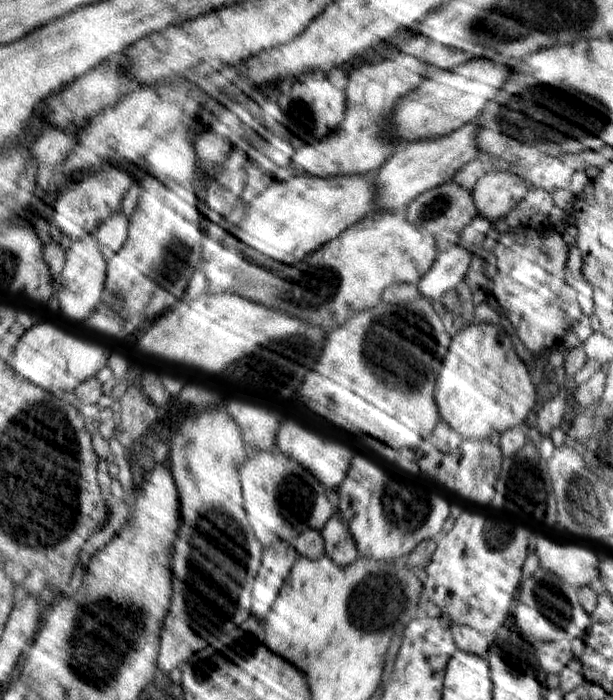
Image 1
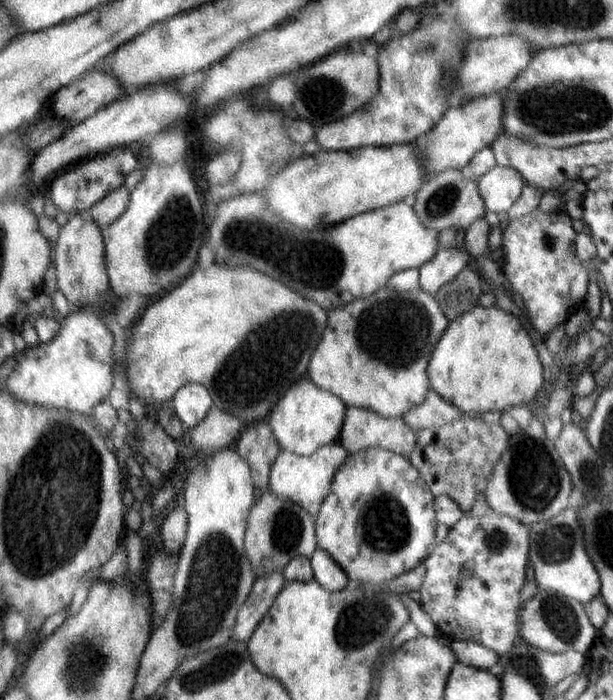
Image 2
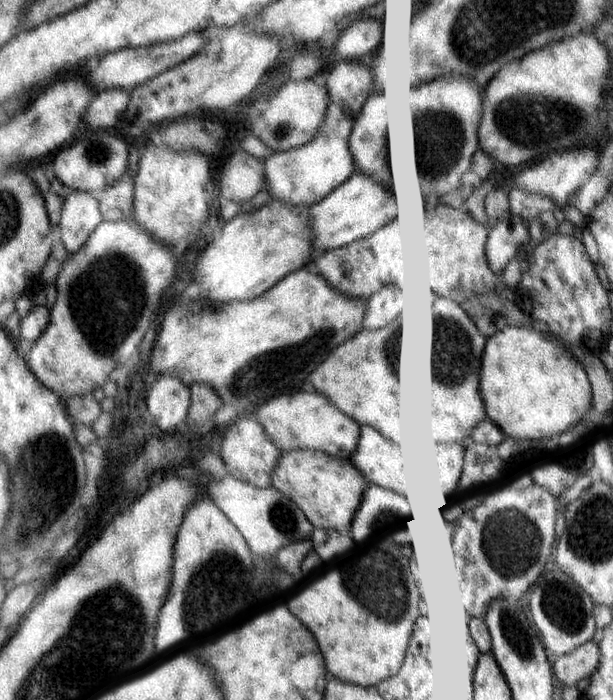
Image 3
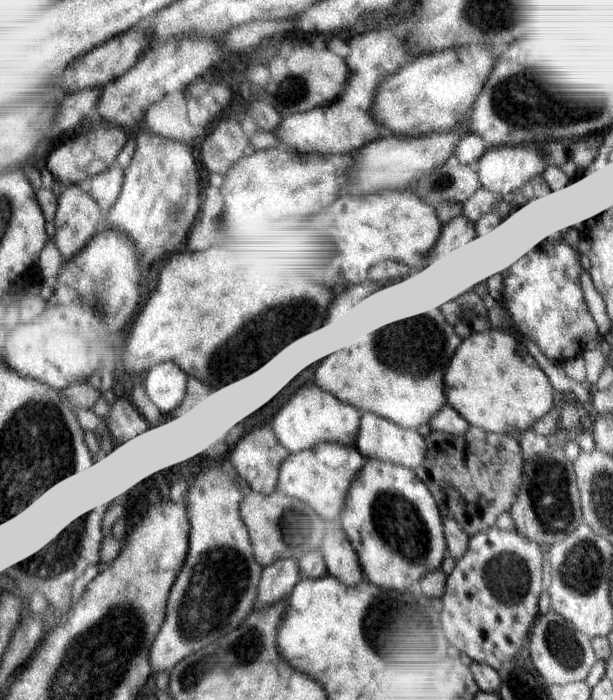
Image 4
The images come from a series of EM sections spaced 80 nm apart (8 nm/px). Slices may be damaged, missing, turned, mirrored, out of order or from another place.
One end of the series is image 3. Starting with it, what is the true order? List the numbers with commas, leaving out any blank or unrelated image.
3, 4, 1, 2

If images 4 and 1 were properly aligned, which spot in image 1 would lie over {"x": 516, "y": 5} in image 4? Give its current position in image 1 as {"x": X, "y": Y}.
{"x": 510, "y": 27}

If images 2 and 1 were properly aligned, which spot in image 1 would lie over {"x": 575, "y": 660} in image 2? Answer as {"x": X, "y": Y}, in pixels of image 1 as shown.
{"x": 567, "y": 650}

